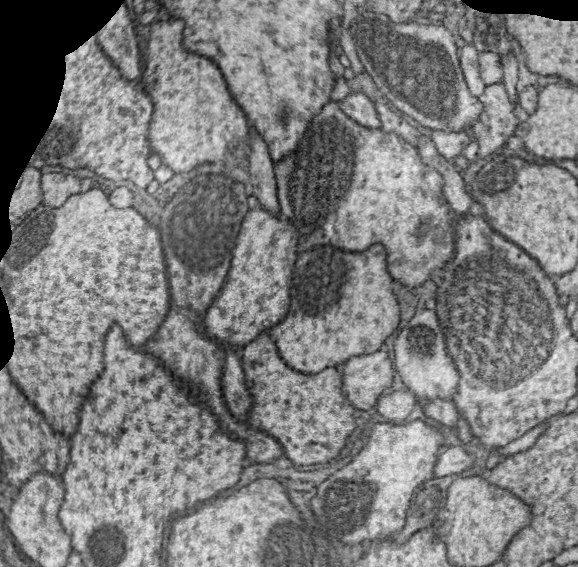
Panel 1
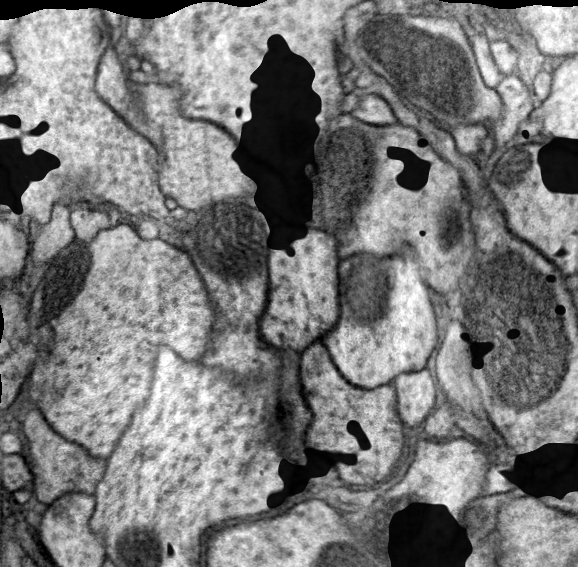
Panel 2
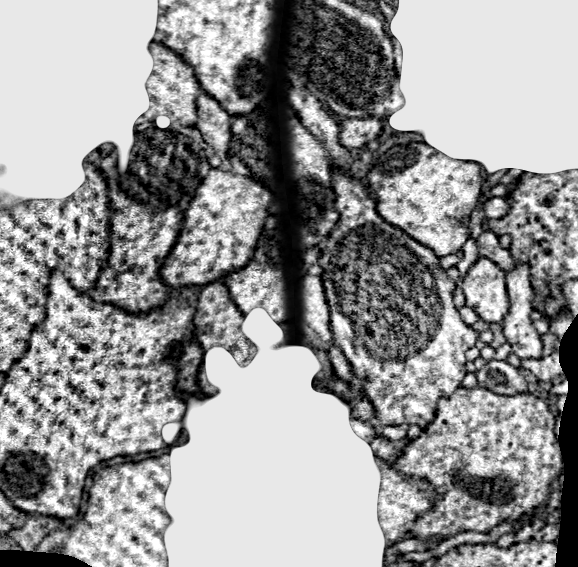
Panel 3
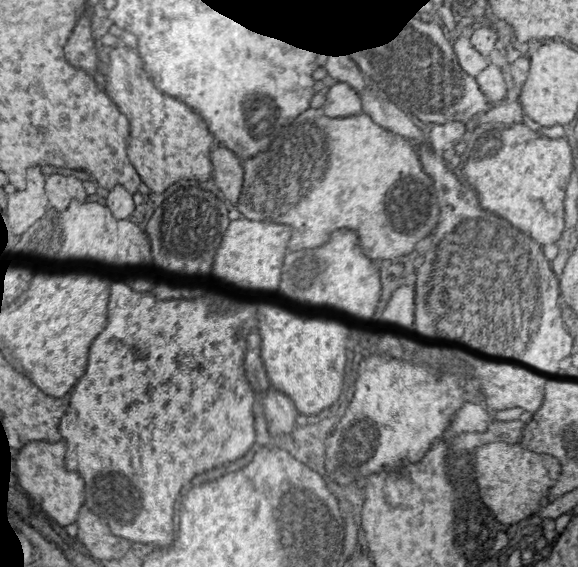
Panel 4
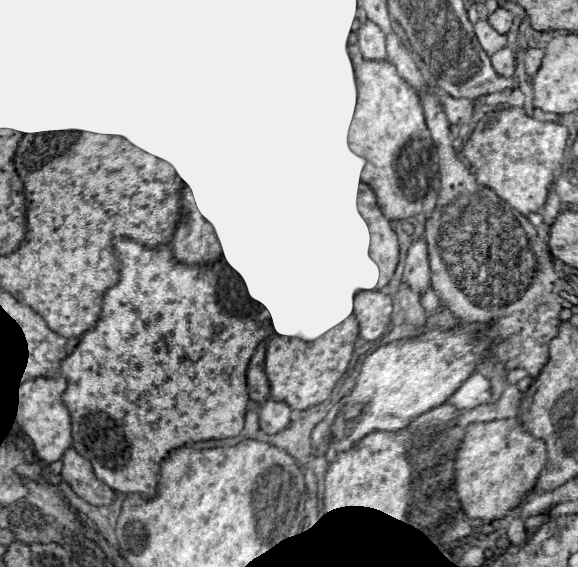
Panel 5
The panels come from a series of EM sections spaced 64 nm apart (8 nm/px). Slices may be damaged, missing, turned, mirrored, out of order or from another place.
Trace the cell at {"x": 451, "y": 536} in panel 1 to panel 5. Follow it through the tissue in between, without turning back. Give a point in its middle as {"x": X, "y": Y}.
{"x": 496, "y": 472}

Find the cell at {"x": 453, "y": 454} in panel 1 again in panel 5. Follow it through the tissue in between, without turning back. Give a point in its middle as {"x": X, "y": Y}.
{"x": 473, "y": 393}

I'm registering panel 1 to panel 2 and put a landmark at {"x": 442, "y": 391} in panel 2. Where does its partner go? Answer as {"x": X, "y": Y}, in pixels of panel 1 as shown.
{"x": 400, "y": 372}

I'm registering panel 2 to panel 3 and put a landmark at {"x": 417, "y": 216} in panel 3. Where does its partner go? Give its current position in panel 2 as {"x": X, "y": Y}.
{"x": 543, "y": 225}

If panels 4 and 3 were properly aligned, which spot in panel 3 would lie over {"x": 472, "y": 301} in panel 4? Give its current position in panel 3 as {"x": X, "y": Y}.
{"x": 374, "y": 293}

